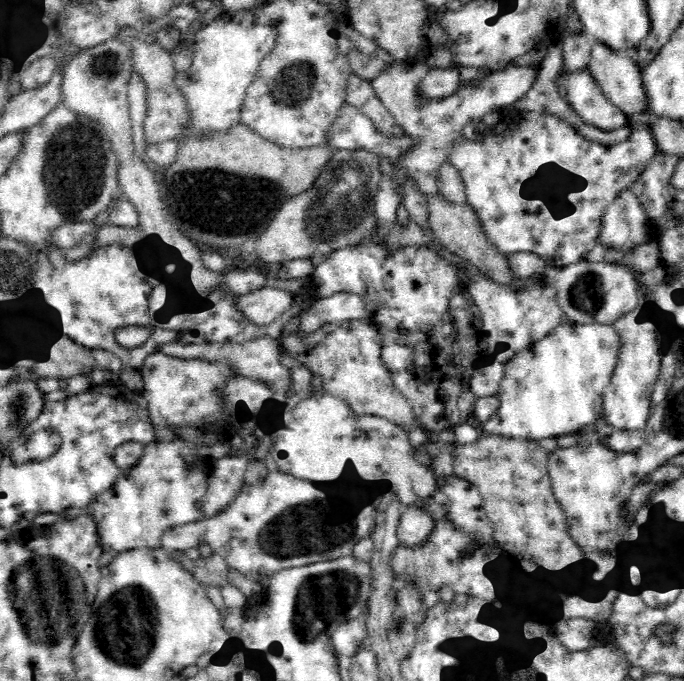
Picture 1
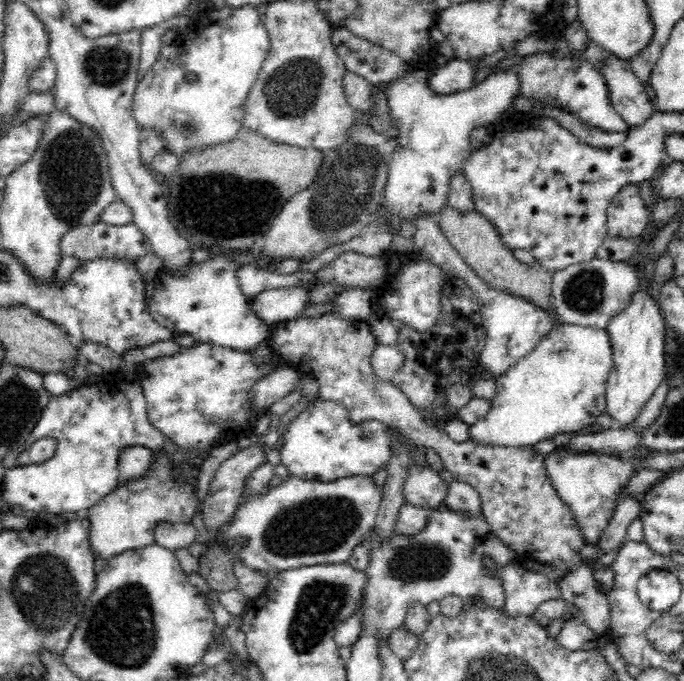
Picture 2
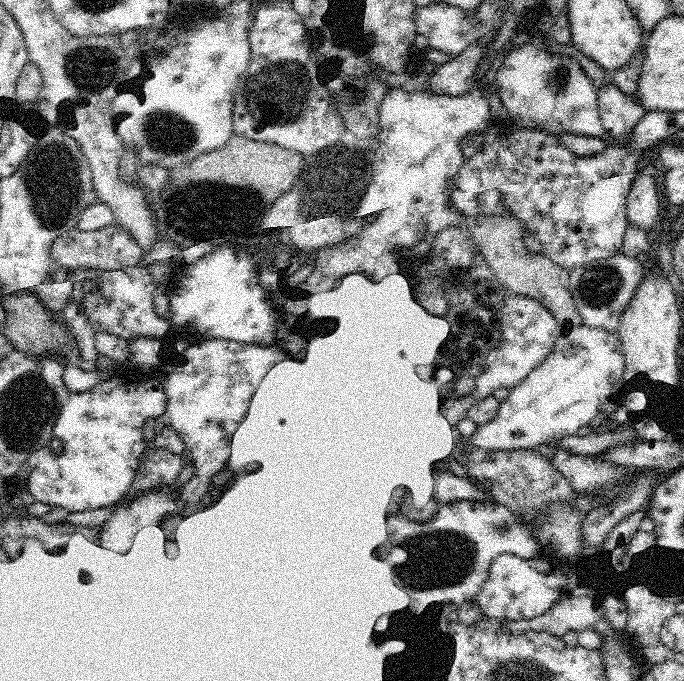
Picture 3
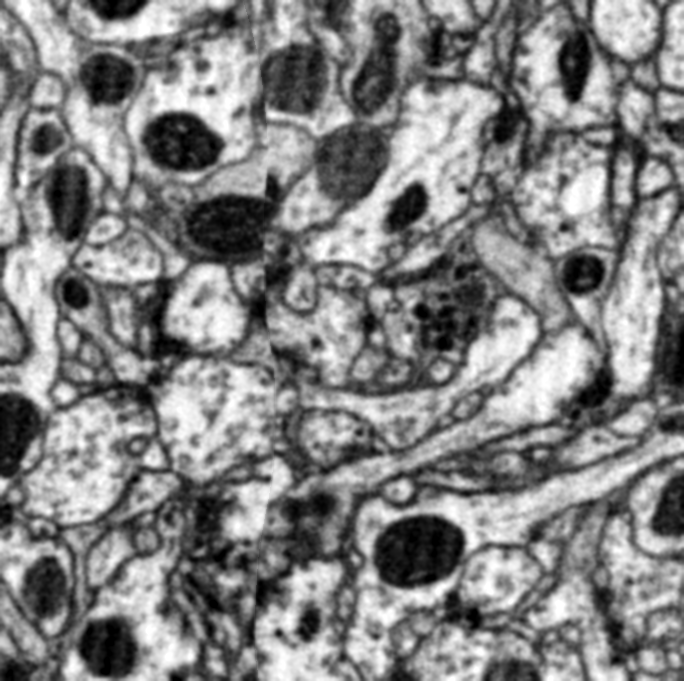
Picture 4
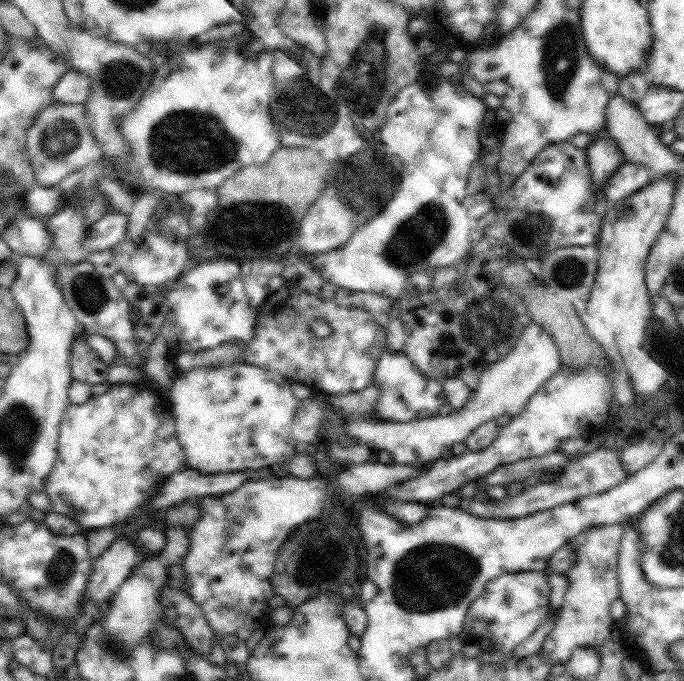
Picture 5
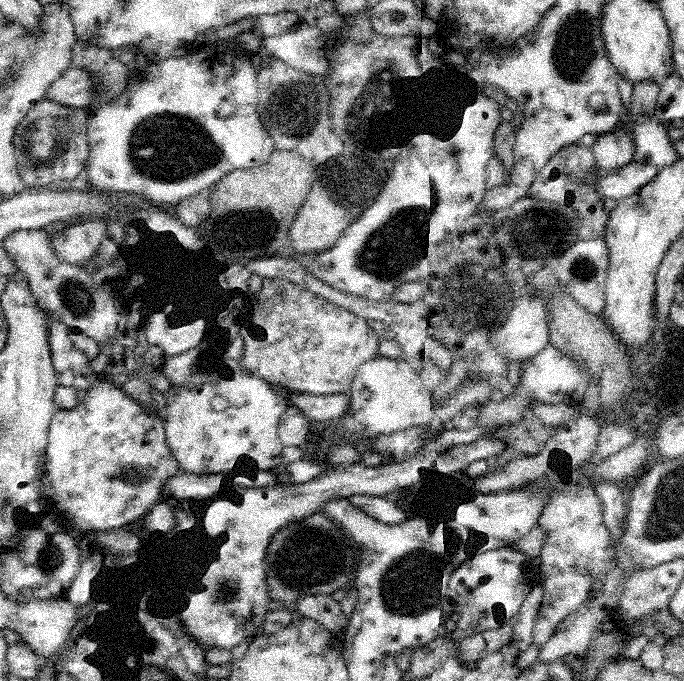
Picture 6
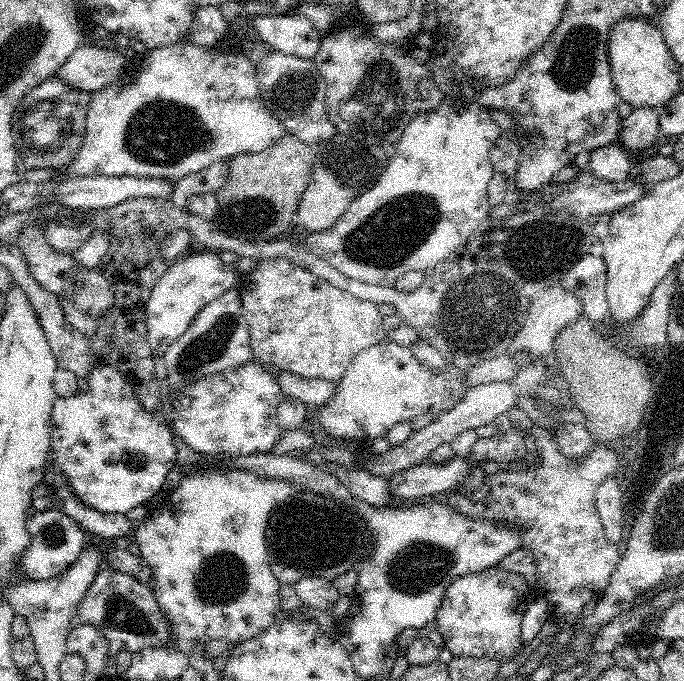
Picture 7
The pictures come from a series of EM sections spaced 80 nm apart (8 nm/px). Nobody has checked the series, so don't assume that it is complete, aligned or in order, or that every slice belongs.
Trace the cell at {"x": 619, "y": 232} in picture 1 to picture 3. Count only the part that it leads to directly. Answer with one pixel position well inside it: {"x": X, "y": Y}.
{"x": 643, "y": 201}

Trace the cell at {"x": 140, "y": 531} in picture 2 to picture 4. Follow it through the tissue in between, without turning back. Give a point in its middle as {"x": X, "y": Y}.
{"x": 117, "y": 547}

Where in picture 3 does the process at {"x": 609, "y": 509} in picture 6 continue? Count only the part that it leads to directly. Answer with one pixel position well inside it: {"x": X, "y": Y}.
{"x": 647, "y": 612}

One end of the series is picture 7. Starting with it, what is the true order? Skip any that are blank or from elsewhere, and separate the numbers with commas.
7, 6, 5, 4, 3, 2, 1

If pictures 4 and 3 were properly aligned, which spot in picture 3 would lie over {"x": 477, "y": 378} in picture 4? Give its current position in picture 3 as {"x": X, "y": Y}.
{"x": 494, "y": 388}

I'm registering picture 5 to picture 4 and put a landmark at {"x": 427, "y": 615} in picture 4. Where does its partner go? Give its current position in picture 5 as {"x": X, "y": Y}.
{"x": 443, "y": 640}

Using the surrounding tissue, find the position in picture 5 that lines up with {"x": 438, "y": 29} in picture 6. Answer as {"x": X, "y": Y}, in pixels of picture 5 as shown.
{"x": 423, "y": 33}

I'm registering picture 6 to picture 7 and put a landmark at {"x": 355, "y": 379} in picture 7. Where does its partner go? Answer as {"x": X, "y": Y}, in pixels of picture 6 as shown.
{"x": 355, "y": 395}

